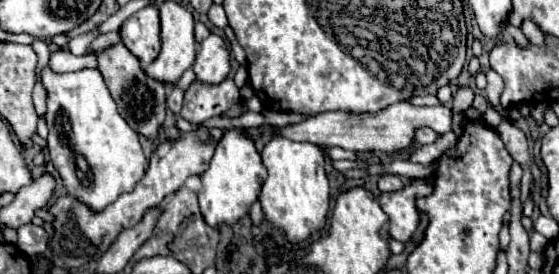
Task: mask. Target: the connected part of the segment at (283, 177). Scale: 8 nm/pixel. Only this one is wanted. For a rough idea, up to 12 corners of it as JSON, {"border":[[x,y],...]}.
{"border":[[274,137],[258,199],[288,243],[324,227],[324,151]]}

